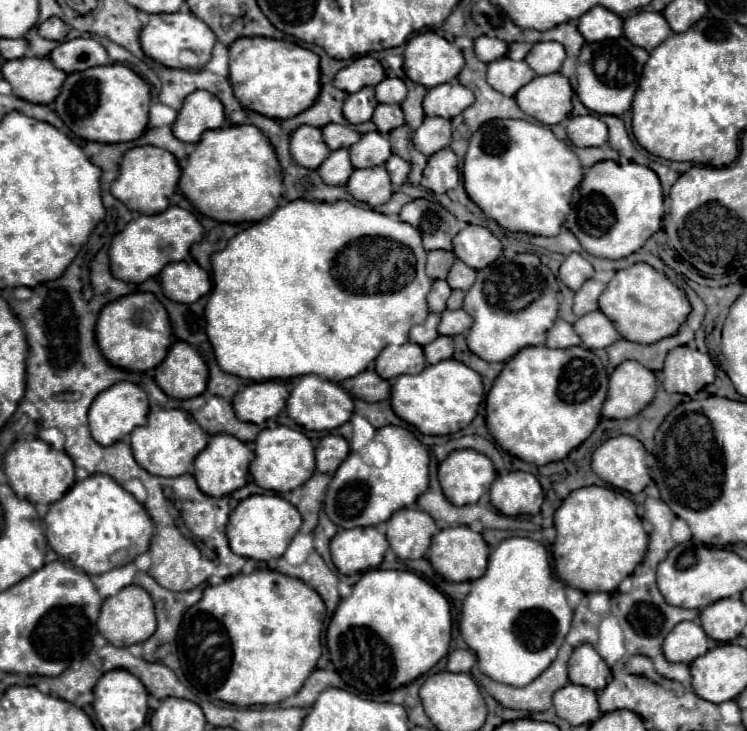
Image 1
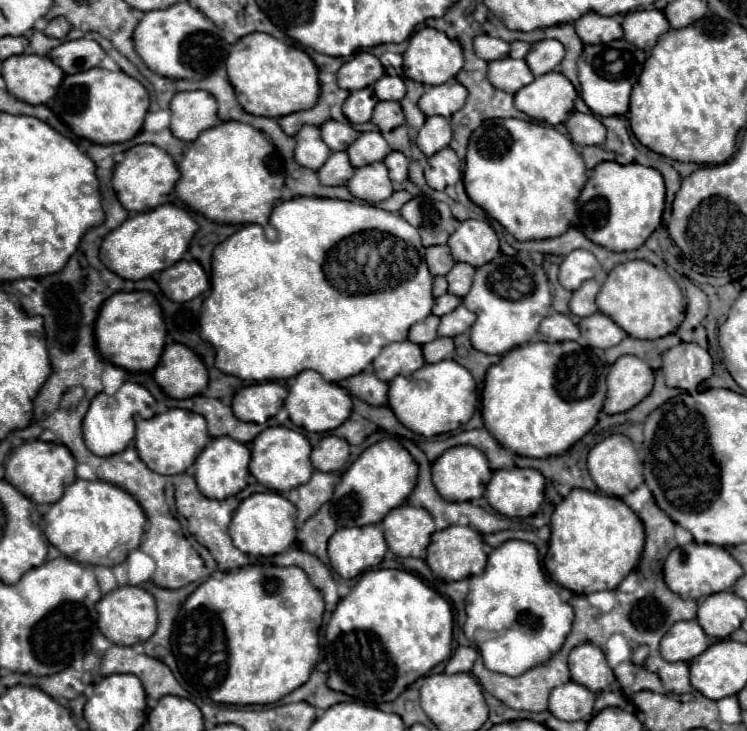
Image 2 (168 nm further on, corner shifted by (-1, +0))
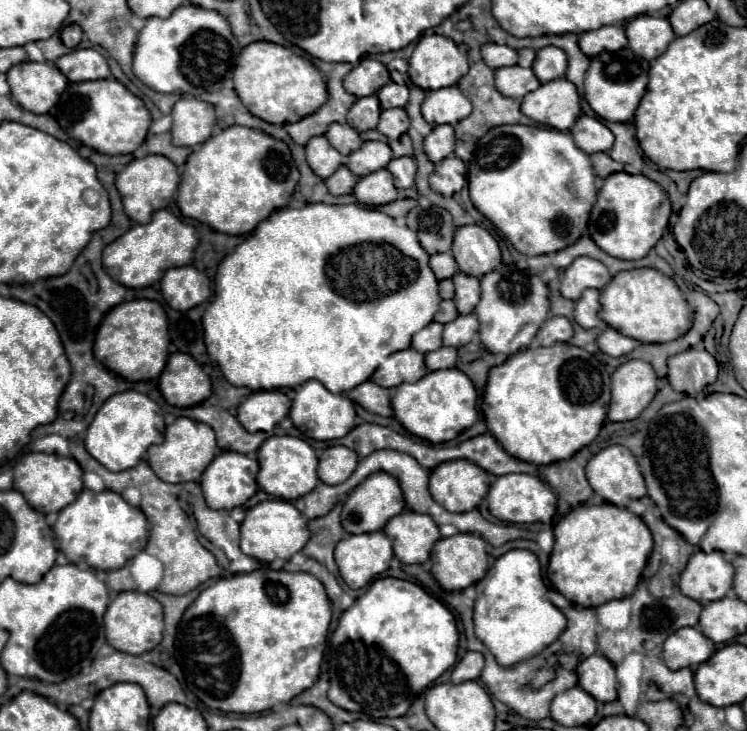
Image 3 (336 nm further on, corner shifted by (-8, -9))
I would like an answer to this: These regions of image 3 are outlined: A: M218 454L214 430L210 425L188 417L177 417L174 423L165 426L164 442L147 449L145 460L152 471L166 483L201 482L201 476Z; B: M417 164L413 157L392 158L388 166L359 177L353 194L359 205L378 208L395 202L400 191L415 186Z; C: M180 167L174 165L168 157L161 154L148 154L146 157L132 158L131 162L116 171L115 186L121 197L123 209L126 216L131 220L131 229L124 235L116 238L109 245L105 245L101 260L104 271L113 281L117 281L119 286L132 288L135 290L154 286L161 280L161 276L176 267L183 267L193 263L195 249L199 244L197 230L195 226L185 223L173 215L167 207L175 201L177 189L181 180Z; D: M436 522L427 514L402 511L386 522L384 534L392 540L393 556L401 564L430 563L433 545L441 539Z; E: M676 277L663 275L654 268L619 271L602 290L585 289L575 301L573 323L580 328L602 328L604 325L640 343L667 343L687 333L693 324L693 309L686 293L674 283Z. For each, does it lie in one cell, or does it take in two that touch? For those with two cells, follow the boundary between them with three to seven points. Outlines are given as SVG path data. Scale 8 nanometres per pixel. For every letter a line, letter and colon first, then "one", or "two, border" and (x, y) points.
A: one
B: two, border (384, 168), (391, 175), (393, 184), (400, 190)
C: two, border (166, 208), (157, 209), (148, 221), (132, 224)
D: one
E: two, border (600, 290), (598, 315), (604, 324)

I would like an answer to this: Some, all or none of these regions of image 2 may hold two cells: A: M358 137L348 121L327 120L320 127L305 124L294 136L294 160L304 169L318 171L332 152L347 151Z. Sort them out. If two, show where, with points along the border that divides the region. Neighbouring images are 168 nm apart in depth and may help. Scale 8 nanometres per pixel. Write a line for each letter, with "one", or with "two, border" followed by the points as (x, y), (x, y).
A: two, border (320, 127), (320, 137), (332, 151)

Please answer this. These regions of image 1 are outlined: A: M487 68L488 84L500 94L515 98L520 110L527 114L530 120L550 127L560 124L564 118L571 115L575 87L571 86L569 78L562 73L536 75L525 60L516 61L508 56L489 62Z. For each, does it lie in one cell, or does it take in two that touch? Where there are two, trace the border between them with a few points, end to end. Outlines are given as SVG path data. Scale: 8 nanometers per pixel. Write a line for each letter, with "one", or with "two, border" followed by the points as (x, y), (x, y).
A: two, border (537, 75), (524, 85), (512, 96)

